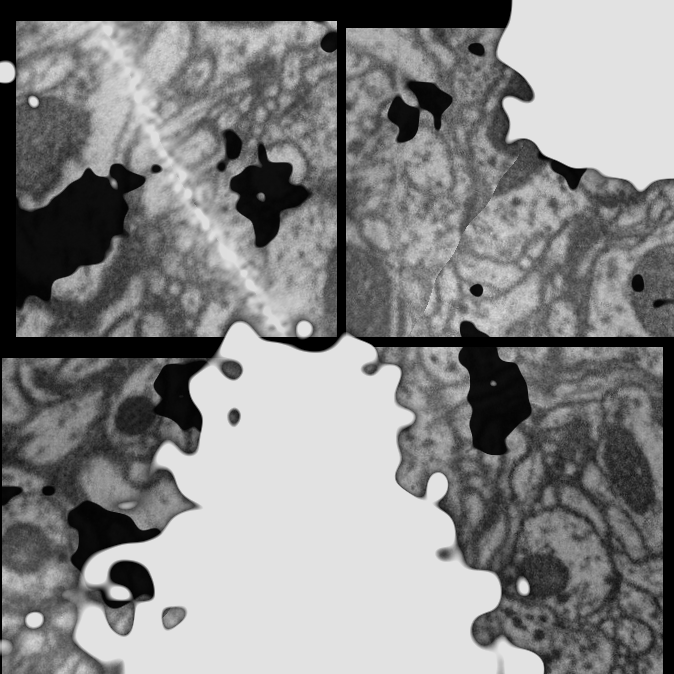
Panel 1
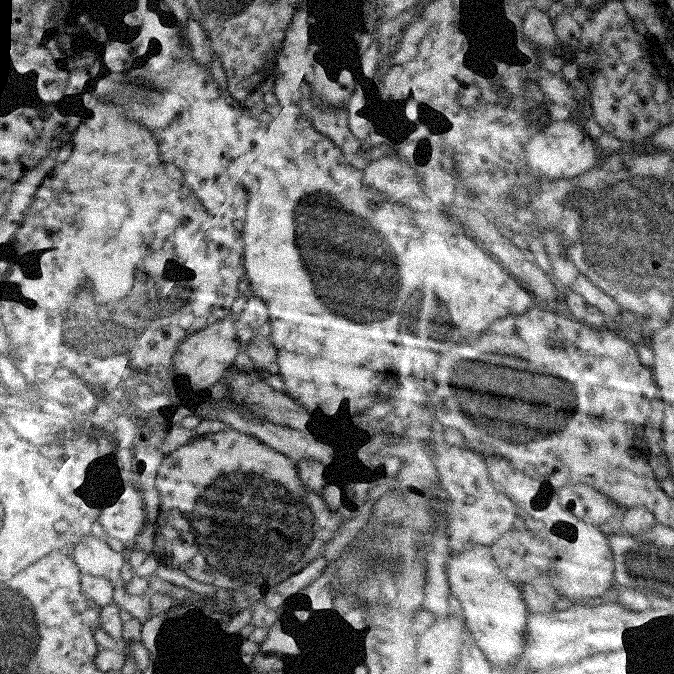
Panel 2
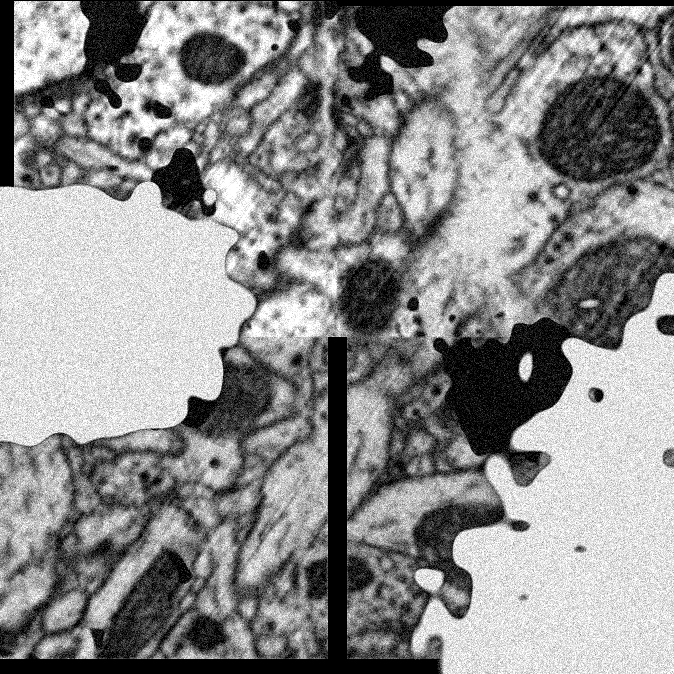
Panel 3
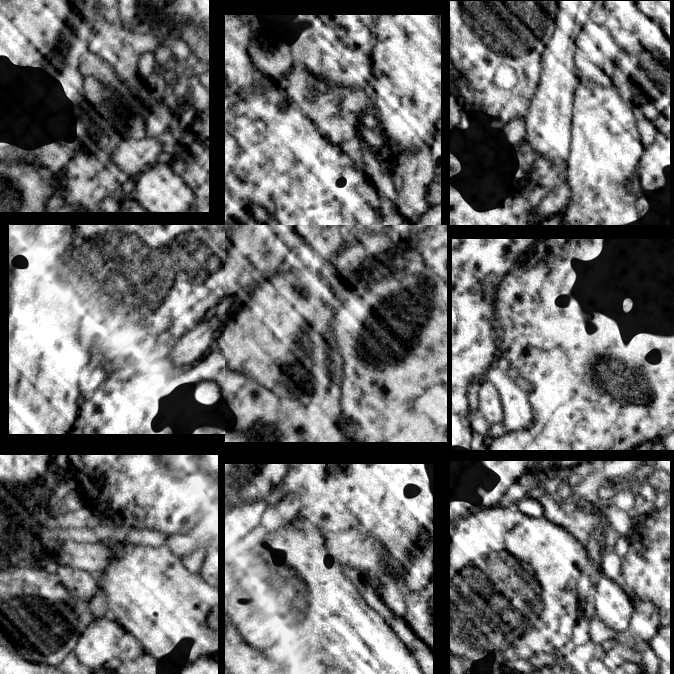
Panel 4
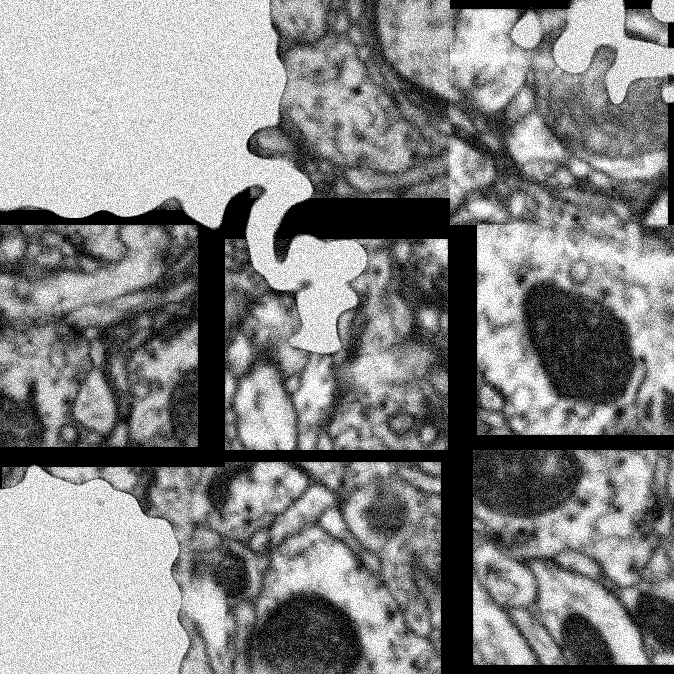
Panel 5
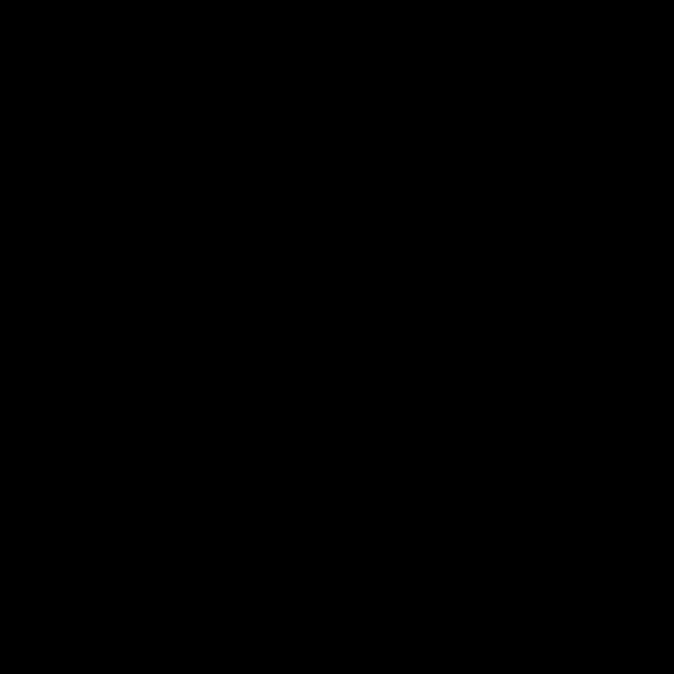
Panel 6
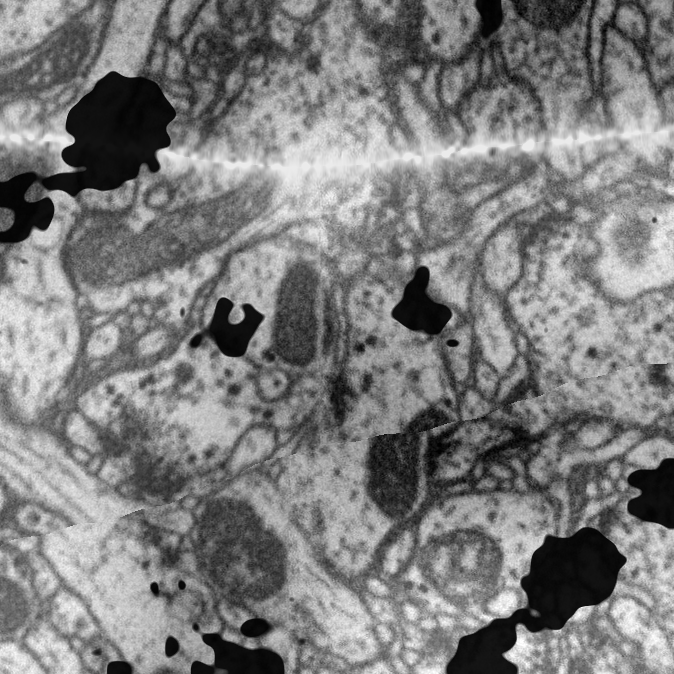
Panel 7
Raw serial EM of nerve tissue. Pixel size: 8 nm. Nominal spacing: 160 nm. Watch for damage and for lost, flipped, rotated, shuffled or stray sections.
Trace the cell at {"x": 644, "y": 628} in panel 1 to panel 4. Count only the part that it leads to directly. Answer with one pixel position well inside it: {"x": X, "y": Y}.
{"x": 612, "y": 606}

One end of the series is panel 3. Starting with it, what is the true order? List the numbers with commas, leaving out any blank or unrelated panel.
3, 5, 2, 4, 7, 1

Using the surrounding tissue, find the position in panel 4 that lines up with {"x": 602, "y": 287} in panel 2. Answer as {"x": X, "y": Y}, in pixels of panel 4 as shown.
{"x": 151, "y": 334}

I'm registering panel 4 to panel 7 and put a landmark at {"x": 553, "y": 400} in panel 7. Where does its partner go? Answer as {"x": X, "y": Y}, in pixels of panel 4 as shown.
{"x": 590, "y": 424}

